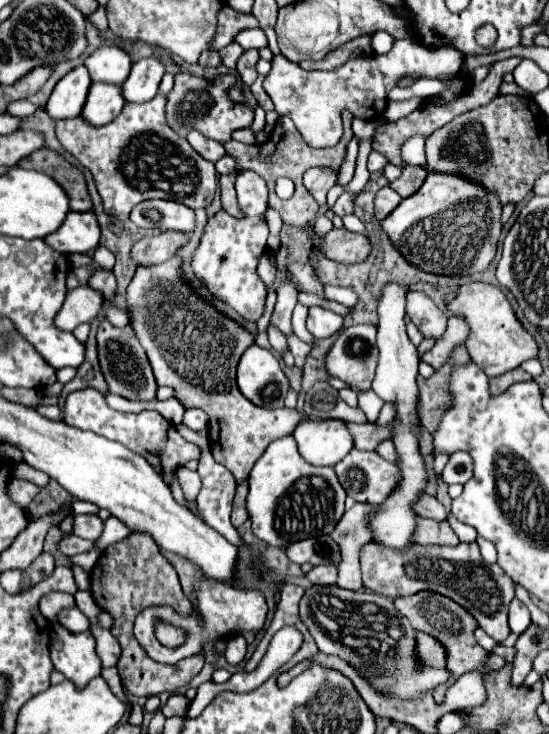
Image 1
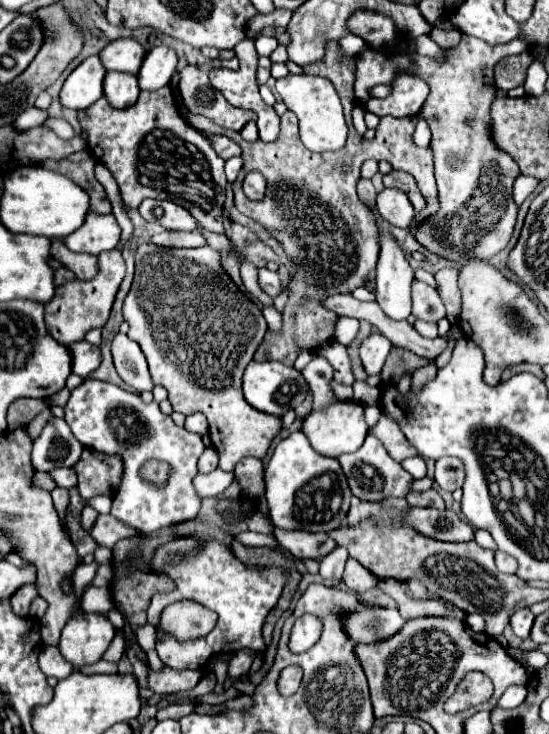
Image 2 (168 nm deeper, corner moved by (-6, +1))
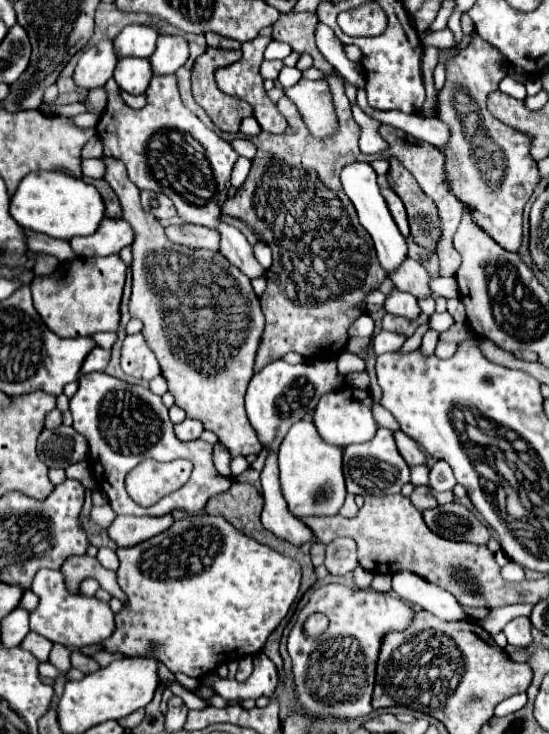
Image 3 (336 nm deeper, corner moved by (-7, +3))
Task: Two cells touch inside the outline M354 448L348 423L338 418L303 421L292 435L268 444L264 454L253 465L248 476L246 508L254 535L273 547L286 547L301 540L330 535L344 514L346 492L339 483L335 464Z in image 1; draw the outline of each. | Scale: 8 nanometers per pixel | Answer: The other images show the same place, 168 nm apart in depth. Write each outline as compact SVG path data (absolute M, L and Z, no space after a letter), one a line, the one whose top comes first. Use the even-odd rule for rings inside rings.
M338 418L303 421L292 432L299 454L313 466L332 466L354 448L348 423Z
M293 435L279 438L268 444L264 454L253 465L248 476L246 508L254 535L273 547L286 547L301 540L330 535L344 514L346 492L339 483L332 466L313 466L303 459Z

